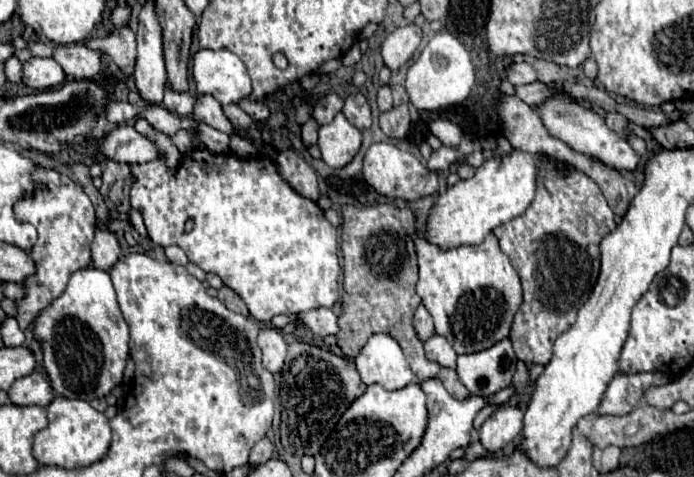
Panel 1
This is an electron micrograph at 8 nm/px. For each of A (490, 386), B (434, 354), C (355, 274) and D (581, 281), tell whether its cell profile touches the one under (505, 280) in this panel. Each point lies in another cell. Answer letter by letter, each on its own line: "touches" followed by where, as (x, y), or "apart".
A: touches (484, 349)
B: touches (448, 342)
C: touches (417, 272)
D: touches (518, 276)

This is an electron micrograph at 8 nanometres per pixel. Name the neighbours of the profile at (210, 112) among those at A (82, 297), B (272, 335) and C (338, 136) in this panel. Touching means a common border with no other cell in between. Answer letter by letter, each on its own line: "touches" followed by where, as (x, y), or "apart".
A: apart
B: apart
C: apart

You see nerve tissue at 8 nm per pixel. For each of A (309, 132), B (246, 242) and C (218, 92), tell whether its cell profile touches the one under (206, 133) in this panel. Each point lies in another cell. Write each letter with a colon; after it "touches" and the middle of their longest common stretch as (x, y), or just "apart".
A: apart
B: touches (215, 153)
C: apart

